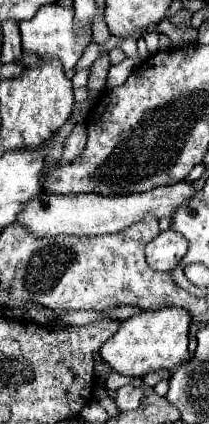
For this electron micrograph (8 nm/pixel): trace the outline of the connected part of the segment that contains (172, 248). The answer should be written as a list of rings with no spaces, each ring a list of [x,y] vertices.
[[[173,230],[159,232],[157,238],[153,238],[145,246],[147,264],[157,272],[173,270],[185,256],[185,252],[187,252],[185,238],[181,238],[181,234],[177,234]]]

